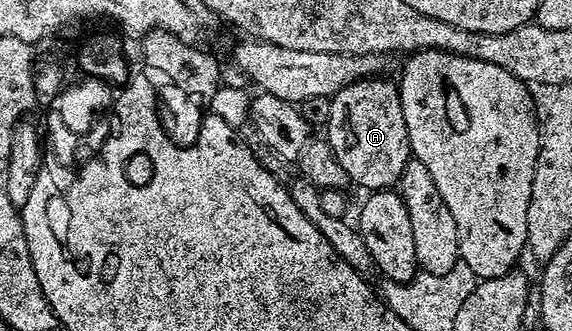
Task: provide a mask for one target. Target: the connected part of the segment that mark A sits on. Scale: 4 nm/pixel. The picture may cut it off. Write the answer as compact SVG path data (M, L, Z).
M387 76L362 78L341 88L341 92L332 94L330 99L325 137L337 156L337 164L345 168L352 183L364 186L364 191L394 187L405 172L405 164L413 158L398 85Z

